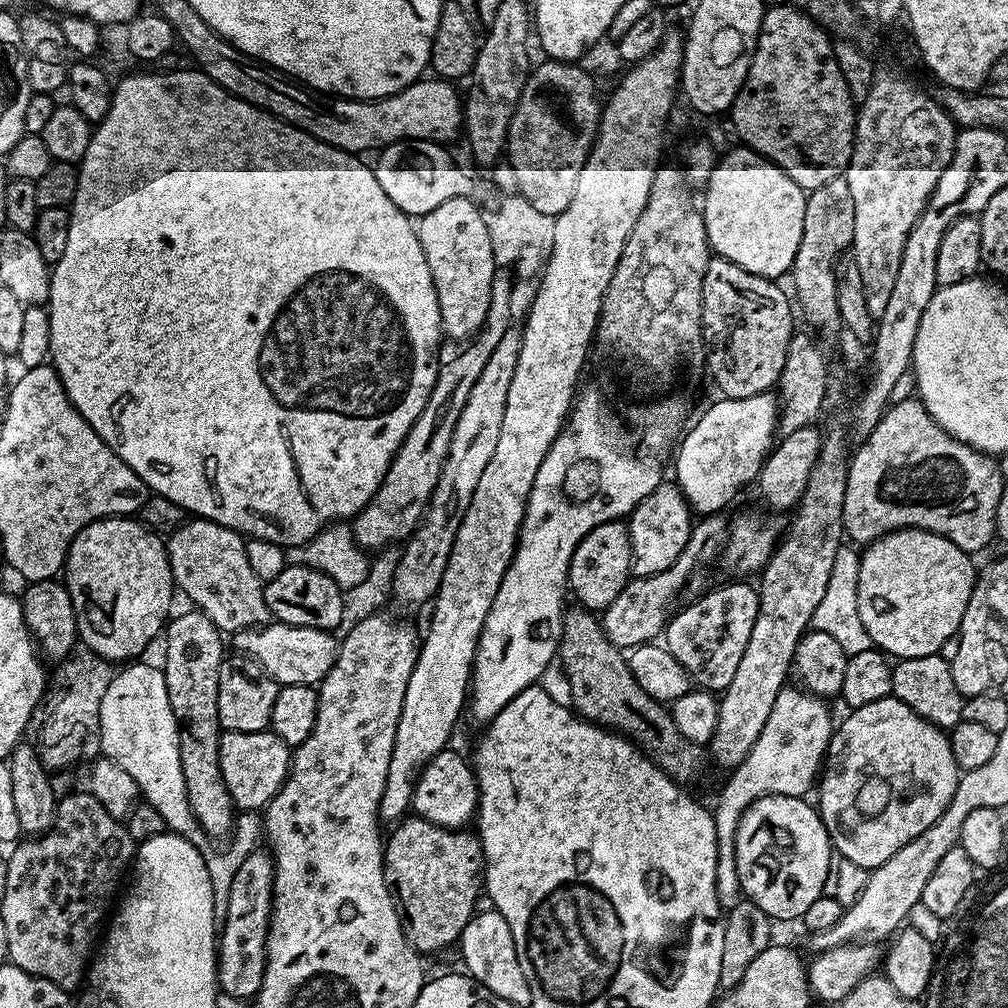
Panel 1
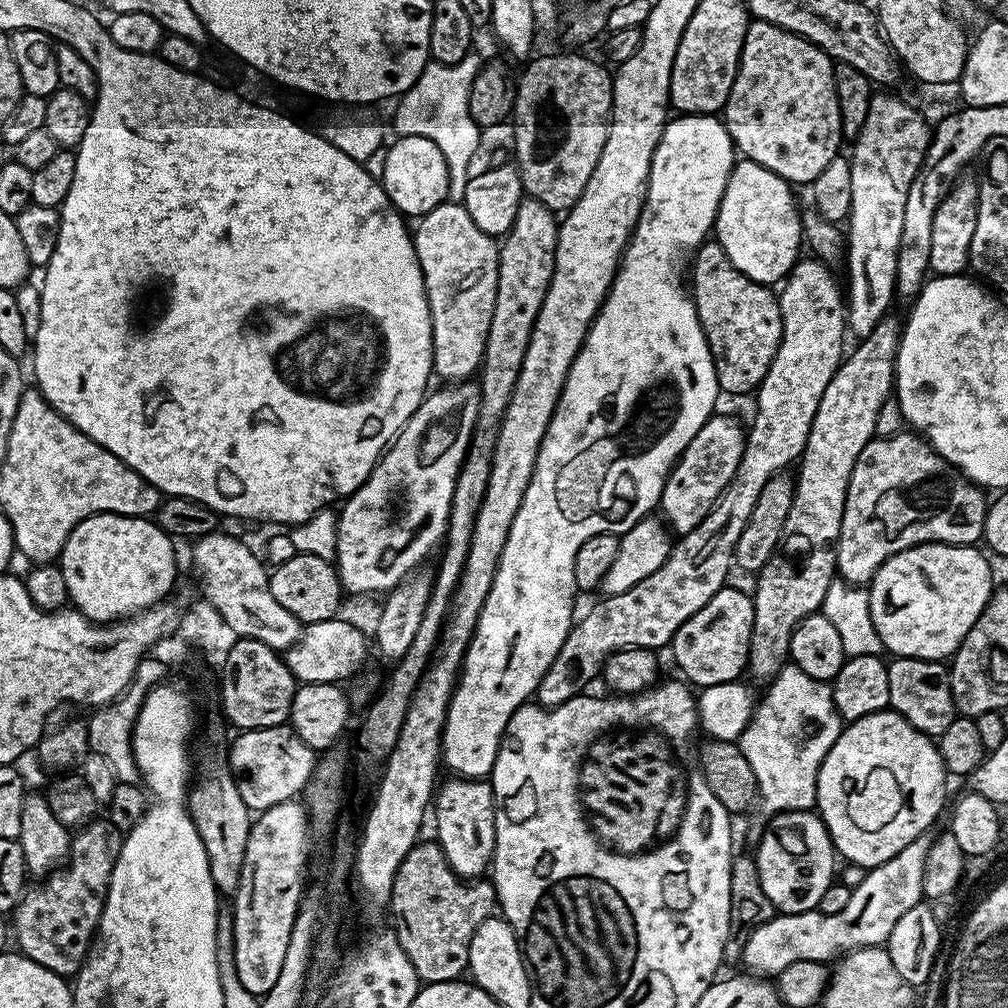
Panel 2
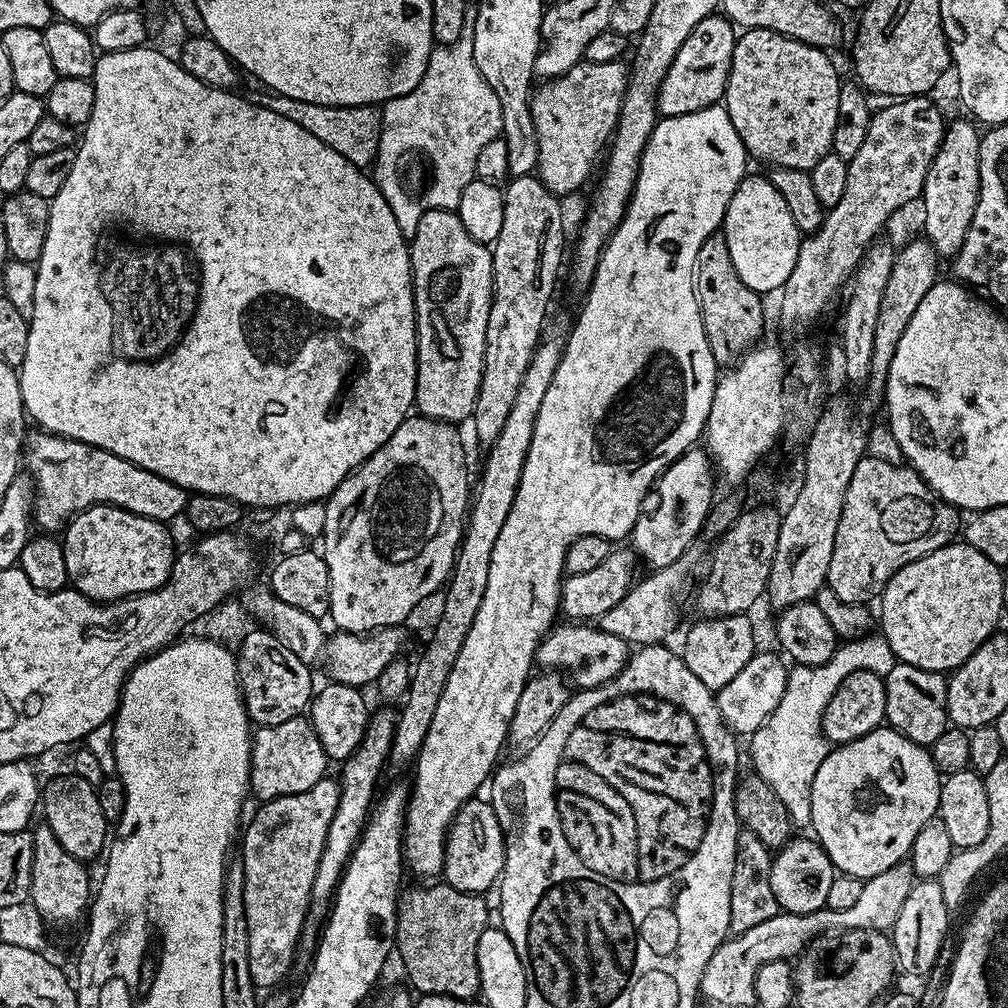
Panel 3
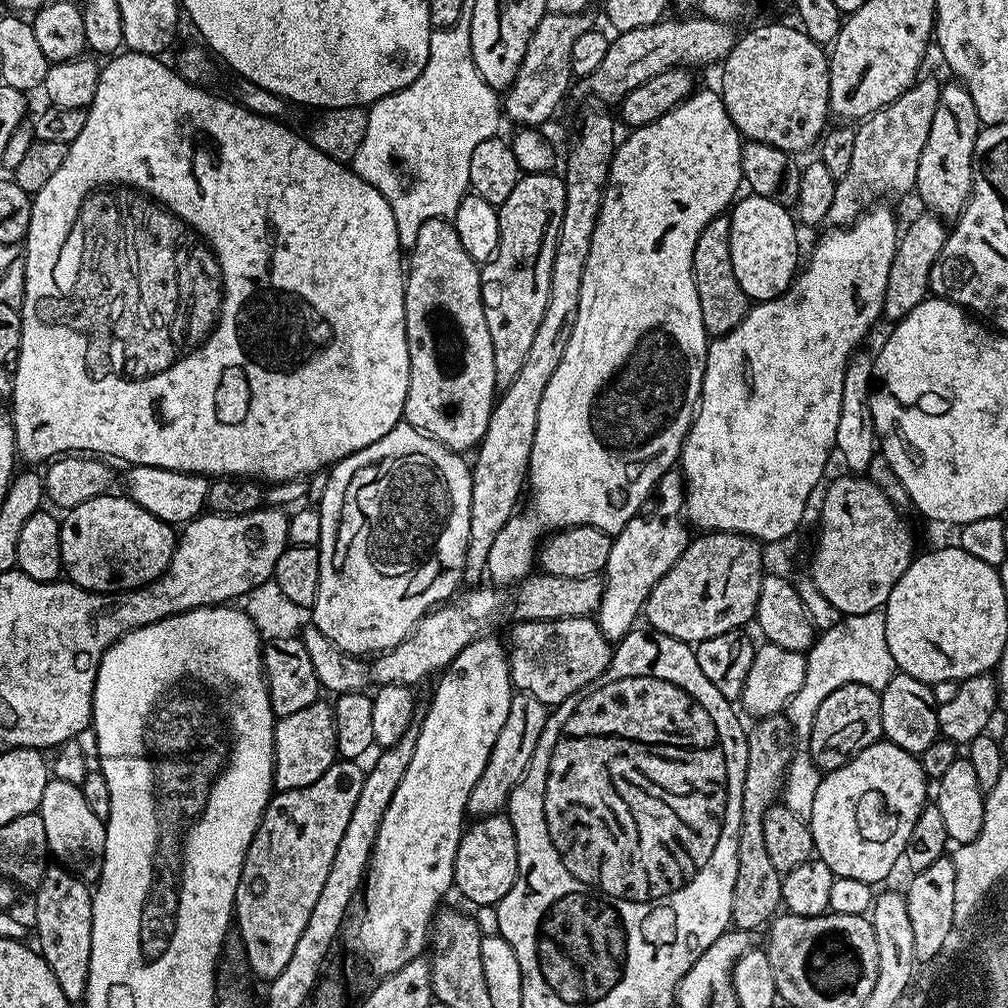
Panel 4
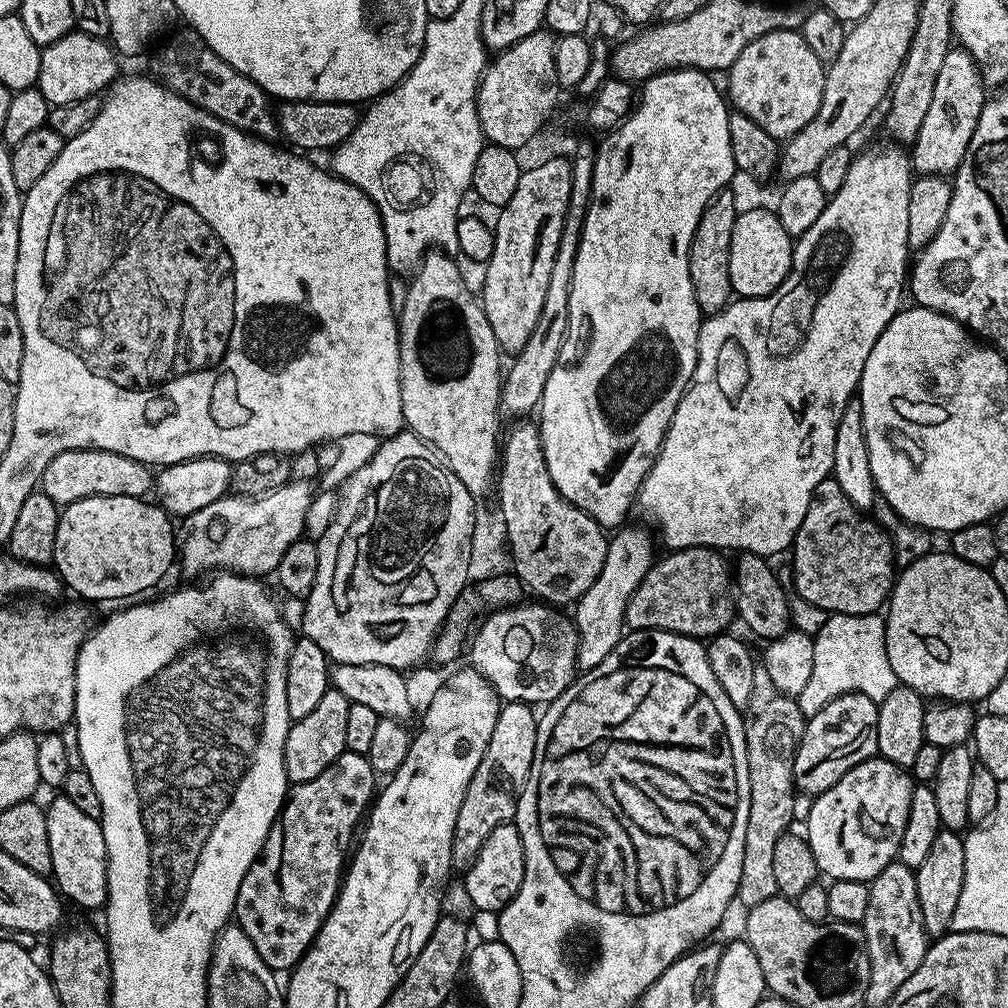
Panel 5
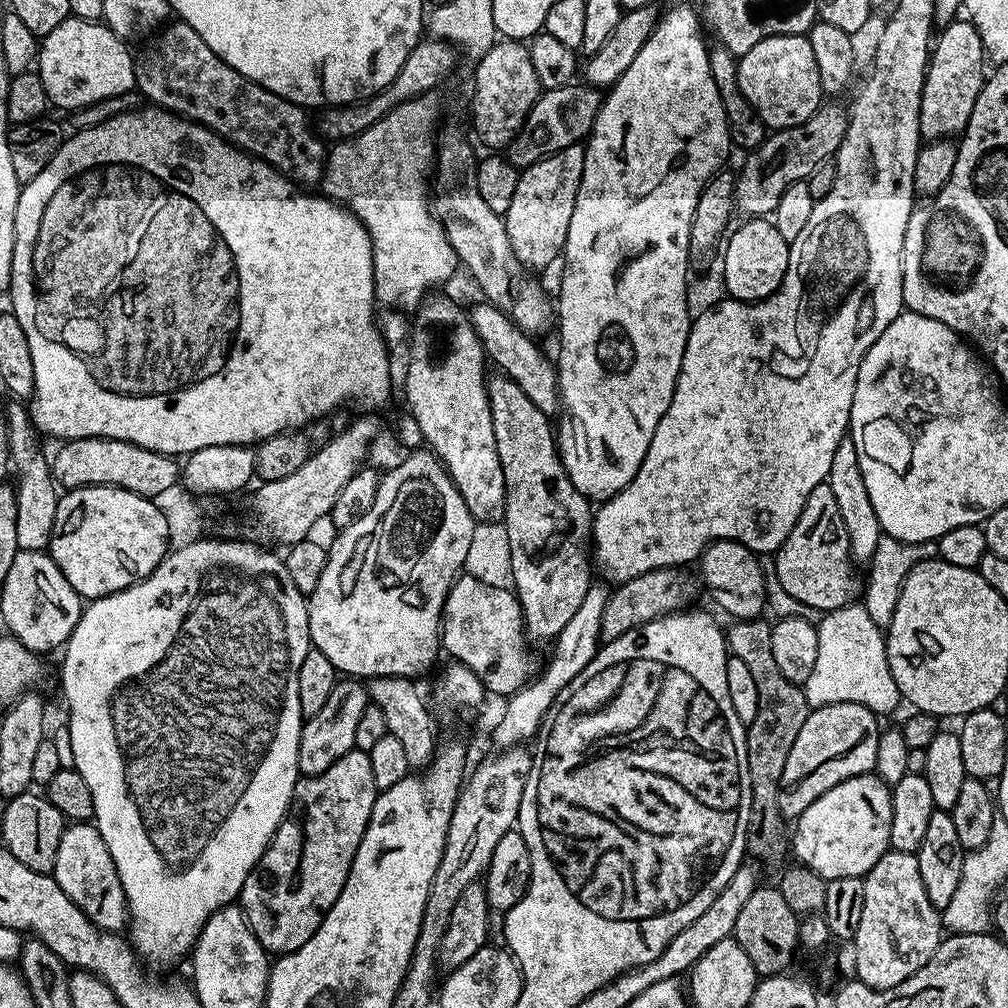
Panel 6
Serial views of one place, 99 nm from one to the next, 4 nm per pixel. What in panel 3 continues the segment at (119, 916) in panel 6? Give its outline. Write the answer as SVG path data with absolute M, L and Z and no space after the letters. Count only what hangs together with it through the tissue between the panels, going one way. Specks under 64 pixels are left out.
M75 774L56 776L42 788L43 823L54 830L58 842L62 842L62 850L74 854L74 858L91 862L96 855L105 851L110 840L110 822L102 814L102 806L98 806L97 785L86 782L86 778Z

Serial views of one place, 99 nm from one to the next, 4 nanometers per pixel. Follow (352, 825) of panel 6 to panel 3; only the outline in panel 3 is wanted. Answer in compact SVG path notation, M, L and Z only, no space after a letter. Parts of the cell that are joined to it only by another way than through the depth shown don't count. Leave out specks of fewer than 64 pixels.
M325 778L310 786L310 790L302 790L302 794L261 803L243 829L250 977L257 989L272 990L283 985L280 983L292 968L304 922L308 919L314 876L318 874L318 862L326 846L334 810L338 810L339 797L339 779Z

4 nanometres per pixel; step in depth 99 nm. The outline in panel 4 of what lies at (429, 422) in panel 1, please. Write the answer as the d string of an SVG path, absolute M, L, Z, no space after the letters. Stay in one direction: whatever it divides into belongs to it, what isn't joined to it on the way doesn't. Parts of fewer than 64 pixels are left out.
M406 422L396 424L390 434L382 434L378 442L370 442L357 452L351 452L337 464L332 465L327 473L328 481L322 498L318 501L320 513L320 573L318 574L318 594L310 609L310 620L322 635L330 638L334 646L338 646L351 656L367 657L367 652L379 654L398 646L416 629L416 623L428 615L437 606L451 601L457 595L464 579L464 559L466 558L466 542L470 538L470 494L472 493L472 469L469 461L459 452L452 451L444 444L439 444L433 436L427 436Z

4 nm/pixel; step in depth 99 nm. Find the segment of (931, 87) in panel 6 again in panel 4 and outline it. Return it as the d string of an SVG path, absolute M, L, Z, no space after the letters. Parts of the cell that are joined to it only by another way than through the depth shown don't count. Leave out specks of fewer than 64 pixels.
M953 82L945 83L940 90L938 110L934 110L934 122L930 122L930 138L926 138L926 147L922 149L922 158L918 158L918 178L914 189L915 195L920 195L920 200L928 204L927 211L941 218L959 217L972 193L972 159L974 146L980 137L981 122L974 101L963 84Z

